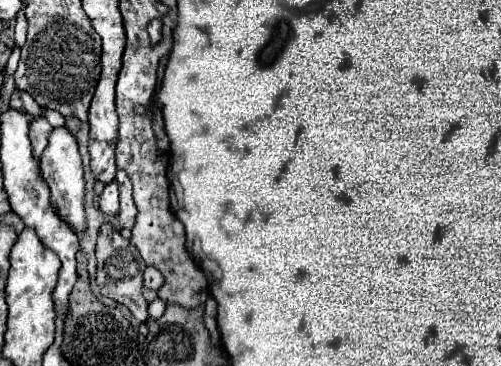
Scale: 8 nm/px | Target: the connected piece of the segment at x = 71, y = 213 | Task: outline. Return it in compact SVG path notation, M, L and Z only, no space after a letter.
M55 128L49 136L49 144L41 154L41 174L51 190L51 202L61 214L61 218L77 232L87 228L85 218L85 178L81 168L81 156L77 150L77 140L67 128Z

